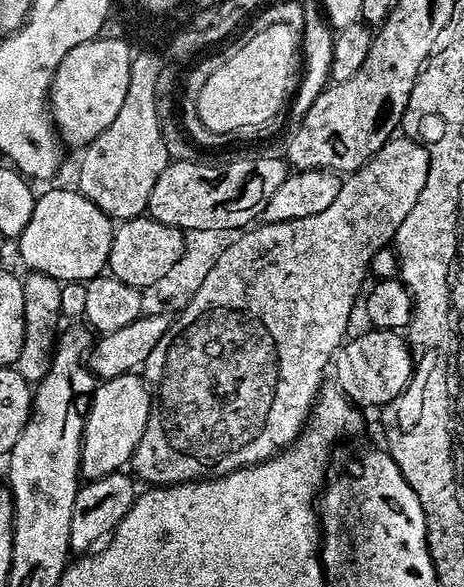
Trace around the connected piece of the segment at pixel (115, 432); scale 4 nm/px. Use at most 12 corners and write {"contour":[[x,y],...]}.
{"contour":[[137,373],[91,396],[81,438],[82,480],[132,460],[151,392]]}

